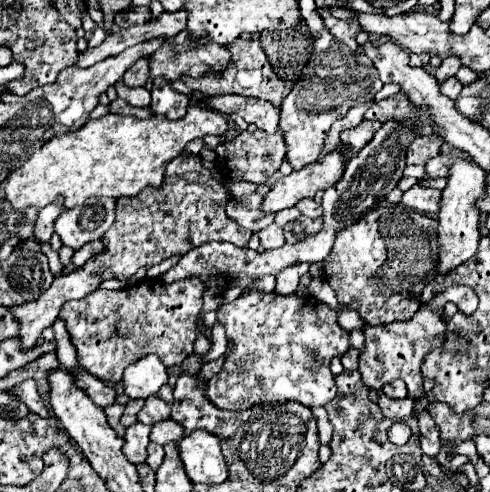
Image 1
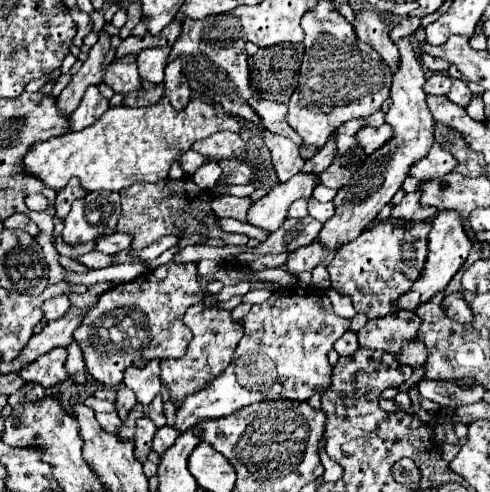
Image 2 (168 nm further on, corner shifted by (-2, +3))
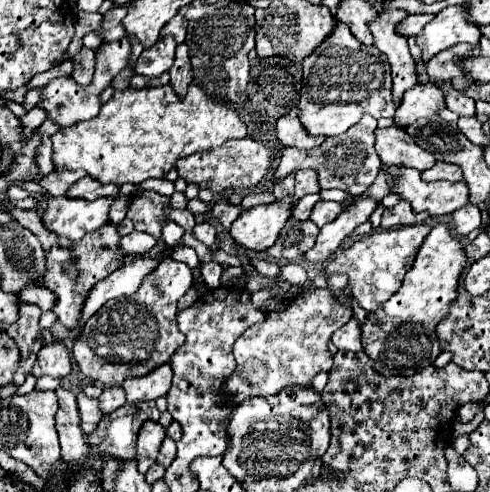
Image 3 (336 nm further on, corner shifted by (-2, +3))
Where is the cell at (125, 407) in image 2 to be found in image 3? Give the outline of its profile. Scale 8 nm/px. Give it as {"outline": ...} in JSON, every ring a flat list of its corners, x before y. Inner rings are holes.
{"outline":[[106,387,102,391,102,395,98,397,98,403,100,403,98,407,102,413,112,413,114,409,118,409,126,403,126,395,120,387]]}

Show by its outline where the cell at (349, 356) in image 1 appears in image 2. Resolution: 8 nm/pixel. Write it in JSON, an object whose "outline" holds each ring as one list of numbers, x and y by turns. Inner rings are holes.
{"outline":[[346,331,346,333,334,343,334,349,338,351,340,357,354,355,358,347,360,347,360,345,358,345,358,339,356,339,356,333,354,333,354,331]]}

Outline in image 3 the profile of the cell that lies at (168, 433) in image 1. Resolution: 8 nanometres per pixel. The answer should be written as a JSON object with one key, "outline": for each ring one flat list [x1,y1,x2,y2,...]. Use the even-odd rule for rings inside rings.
{"outline":[[166,437,164,443,162,443,162,447,160,447,158,463,160,463,162,467,170,467,170,463,174,461,174,457,176,457,176,443,174,443,170,437]]}

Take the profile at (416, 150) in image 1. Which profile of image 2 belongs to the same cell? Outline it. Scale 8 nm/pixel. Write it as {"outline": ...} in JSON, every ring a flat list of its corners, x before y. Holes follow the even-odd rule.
{"outline":[[434,143,428,155,410,167,410,177,430,181,430,179,450,173,456,165,458,161,454,159,454,155,442,143]]}

